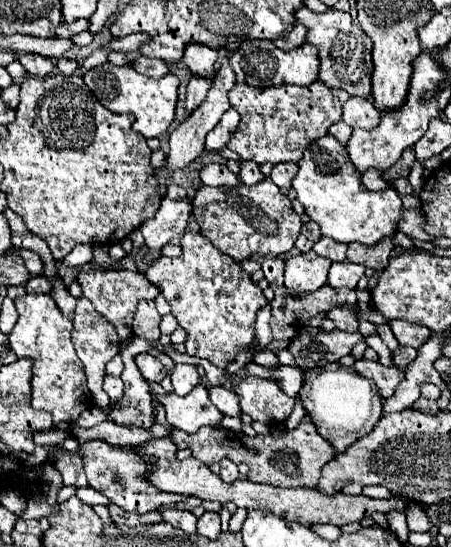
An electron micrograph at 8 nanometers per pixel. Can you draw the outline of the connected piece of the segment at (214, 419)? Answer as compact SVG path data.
M202 383L184 397L170 393L158 395L158 401L166 409L168 423L186 433L194 433L200 427L222 427L222 413L210 403L208 389Z

